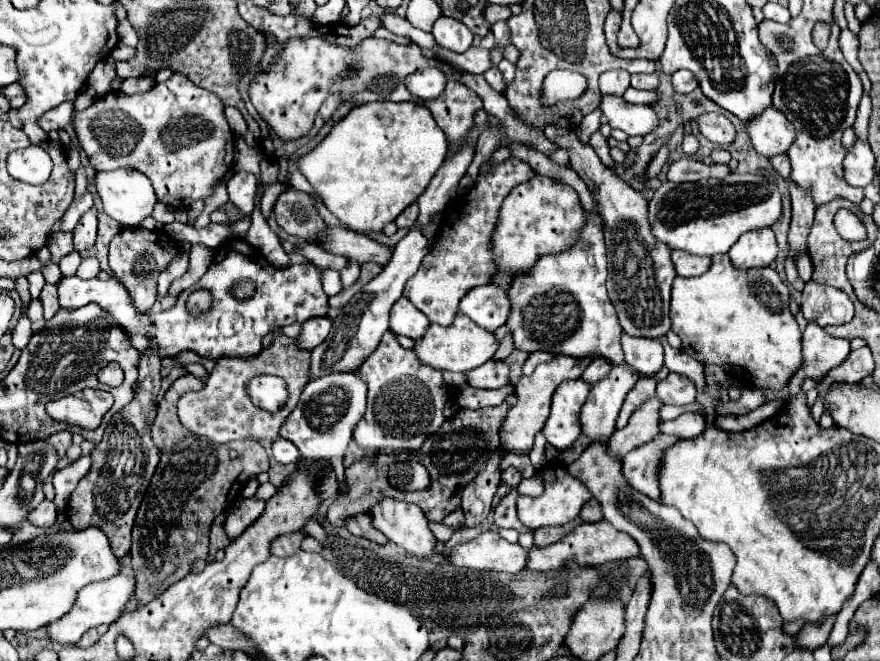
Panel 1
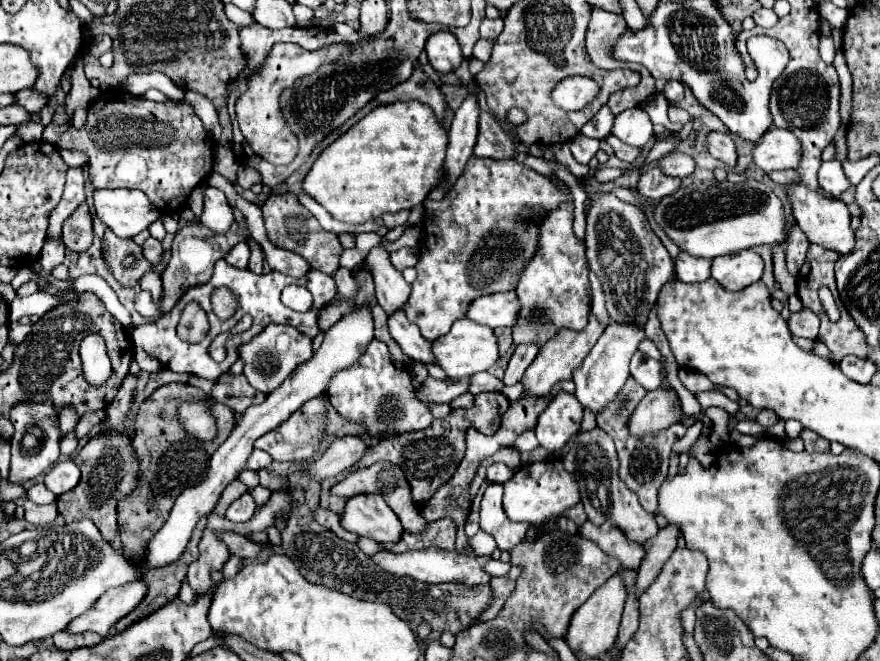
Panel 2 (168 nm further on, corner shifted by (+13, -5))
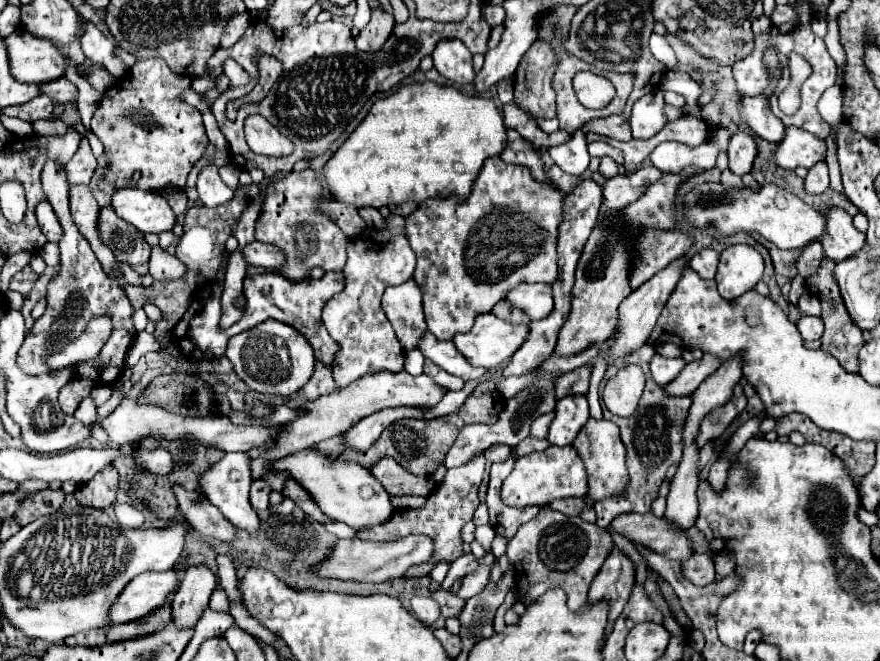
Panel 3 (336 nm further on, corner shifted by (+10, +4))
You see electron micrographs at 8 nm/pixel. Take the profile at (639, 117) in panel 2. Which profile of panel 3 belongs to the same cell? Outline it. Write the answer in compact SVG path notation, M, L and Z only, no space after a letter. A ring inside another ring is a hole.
M661 90L651 92L633 104L633 114L629 120L633 138L651 138L663 128L663 124L667 124L663 106L665 104Z

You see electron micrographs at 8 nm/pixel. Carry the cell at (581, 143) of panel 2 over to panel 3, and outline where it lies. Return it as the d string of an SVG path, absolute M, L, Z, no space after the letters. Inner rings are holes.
M591 142L591 144L589 144L589 154L591 154L591 156L597 156L597 158L609 156L609 158L613 158L619 166L623 166L623 154L621 154L617 148L613 148L613 146L605 144L605 142Z

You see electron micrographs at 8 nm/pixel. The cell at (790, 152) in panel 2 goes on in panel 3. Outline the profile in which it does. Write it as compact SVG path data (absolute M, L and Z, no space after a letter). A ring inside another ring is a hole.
M791 126L785 130L785 138L779 144L775 162L785 170L795 170L799 166L813 168L817 160L825 160L825 156L827 156L825 140L819 140L813 134Z

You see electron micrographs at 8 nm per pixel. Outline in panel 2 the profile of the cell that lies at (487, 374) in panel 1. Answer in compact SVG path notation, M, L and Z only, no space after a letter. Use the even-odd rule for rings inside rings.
M426 377L426 381L422 383L422 389L416 393L420 401L432 401L432 403L450 403L452 399L456 399L458 395L468 393L470 389L470 377L464 377L460 381L452 381L452 379L434 379L434 377Z

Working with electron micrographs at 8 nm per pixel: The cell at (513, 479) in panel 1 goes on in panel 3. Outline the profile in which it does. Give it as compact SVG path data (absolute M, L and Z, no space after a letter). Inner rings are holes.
M495 444L495 446L491 446L491 448L487 448L487 452L485 452L485 458L489 460L489 462L505 462L505 458L509 458L509 454L511 454L511 448L507 448L505 444Z

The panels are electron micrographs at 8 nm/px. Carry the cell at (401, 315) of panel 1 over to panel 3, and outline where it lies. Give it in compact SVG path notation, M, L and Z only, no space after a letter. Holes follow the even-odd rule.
M425 332L419 346L421 346L421 352L425 358L433 360L437 366L441 366L449 374L461 378L463 382L477 380L489 372L487 368L475 368L475 366L467 364L465 356L461 356L461 352L455 348L453 342L435 340L435 336L431 336L431 332Z

